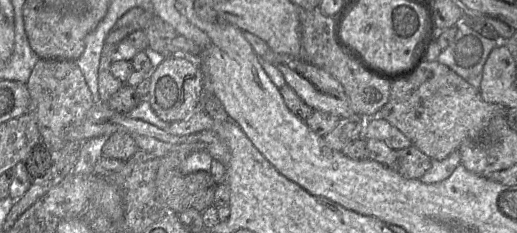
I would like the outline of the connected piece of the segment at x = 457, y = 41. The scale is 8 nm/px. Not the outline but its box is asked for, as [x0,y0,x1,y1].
[437,16,499,90]

